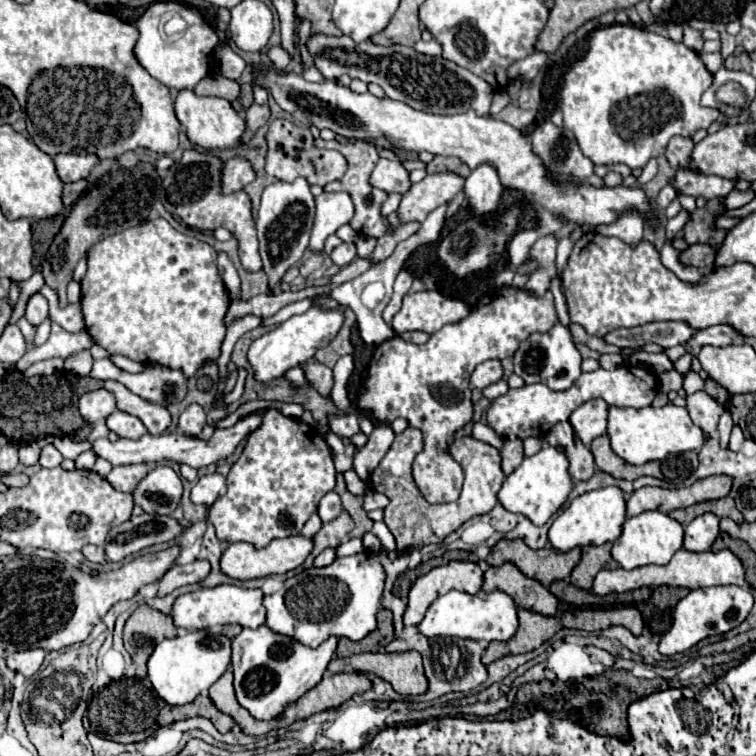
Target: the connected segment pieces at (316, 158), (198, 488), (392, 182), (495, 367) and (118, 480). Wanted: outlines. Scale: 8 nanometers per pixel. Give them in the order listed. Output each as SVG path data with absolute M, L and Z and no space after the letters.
M276 119L270 123L266 133L268 153L266 153L266 173L278 177L280 181L292 181L296 177L308 179L310 185L328 185L338 181L346 173L346 159L342 153L332 149L318 149L308 127L298 127L288 119Z
M212 473L196 481L196 485L192 487L192 501L202 505L212 505L224 493L226 493L226 477L220 473Z
M380 159L376 169L372 171L370 183L386 193L404 193L412 185L408 179L408 171L398 163L390 159Z
M490 359L490 361L480 363L470 375L470 383L476 389L484 389L484 387L488 387L500 379L502 379L502 365L498 359Z
M144 463L120 465L120 467L114 467L106 479L114 489L124 491L124 493L134 493L136 485L146 477L146 473L148 473L148 467Z

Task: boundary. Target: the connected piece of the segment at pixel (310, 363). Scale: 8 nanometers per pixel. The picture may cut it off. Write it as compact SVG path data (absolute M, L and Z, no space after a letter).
M310 357L306 363L302 363L302 369L304 369L306 379L308 379L322 395L330 395L332 385L334 385L332 369L330 369L330 367L318 363L316 357Z

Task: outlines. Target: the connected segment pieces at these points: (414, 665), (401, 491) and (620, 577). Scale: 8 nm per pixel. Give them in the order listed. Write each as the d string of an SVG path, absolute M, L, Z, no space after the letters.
M418 651L358 653L344 659L332 659L328 669L332 673L338 671L374 673L384 681L388 681L400 695L420 695L428 689L428 681L422 669L422 657Z
M408 427L406 431L396 435L390 451L384 455L380 465L370 475L370 483L372 483L374 491L380 491L390 499L390 505L384 509L384 523L396 537L398 549L404 549L410 545L424 547L428 543L440 543L444 537L448 537L452 531L456 531L470 517L492 511L494 505L498 503L496 495L506 479L506 475L502 473L502 467L500 467L500 451L496 447L492 447L484 441L478 441L470 435L456 437L450 445L450 455L464 471L462 493L460 493L458 501L454 501L454 503L430 505L418 491L414 477L412 477L412 463L414 463L414 457L422 451L422 447L424 447L422 431Z
M680 549L674 553L674 557L670 559L668 565L644 565L644 567L636 567L632 571L604 569L594 577L592 591L596 595L608 595L612 591L624 593L624 591L632 591L632 589L640 589L640 587L658 587L658 585L672 585L672 587L686 587L686 589L702 589L702 587L710 587L710 585L740 585L740 587L748 589L748 583L744 581L744 565L730 549L722 549L718 553L712 553L712 551L694 553L694 551Z

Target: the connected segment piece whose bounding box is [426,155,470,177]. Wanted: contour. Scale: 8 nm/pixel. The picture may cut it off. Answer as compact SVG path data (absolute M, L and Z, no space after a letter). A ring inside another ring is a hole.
M436 155L428 165L426 165L428 173L440 173L440 171L460 171L460 175L468 177L470 169L466 163L462 163L458 157L442 157Z

